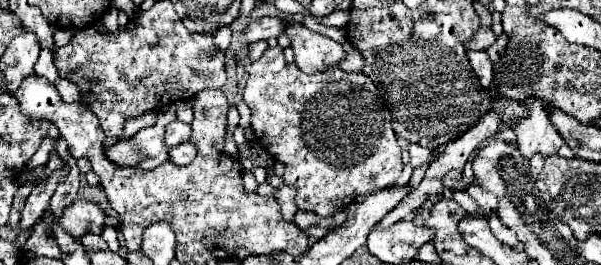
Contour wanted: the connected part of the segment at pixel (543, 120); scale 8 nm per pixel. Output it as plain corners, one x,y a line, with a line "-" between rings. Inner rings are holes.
527,99
523,105
531,107
531,115
519,121
513,131
517,133
517,147
521,155
531,159
535,153
549,157
557,155
559,147
565,143
563,137
551,127
547,109
541,99

